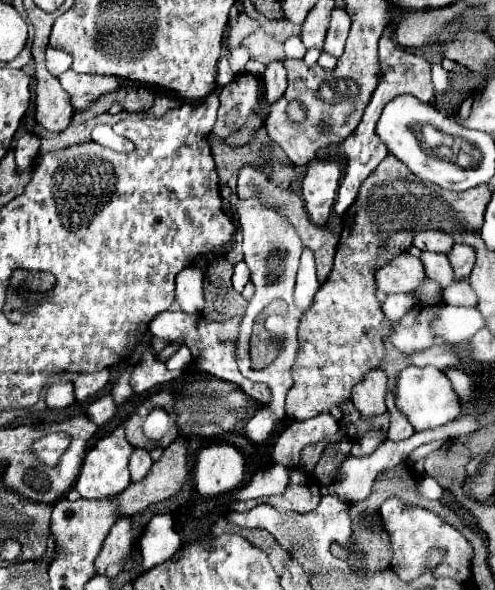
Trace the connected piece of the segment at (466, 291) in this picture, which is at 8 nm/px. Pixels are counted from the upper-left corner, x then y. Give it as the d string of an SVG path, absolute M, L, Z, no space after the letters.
M458 280L458 282L450 284L448 288L444 288L442 298L444 298L444 302L448 302L452 306L476 306L478 304L478 296L472 290L472 286L468 284L468 280Z

